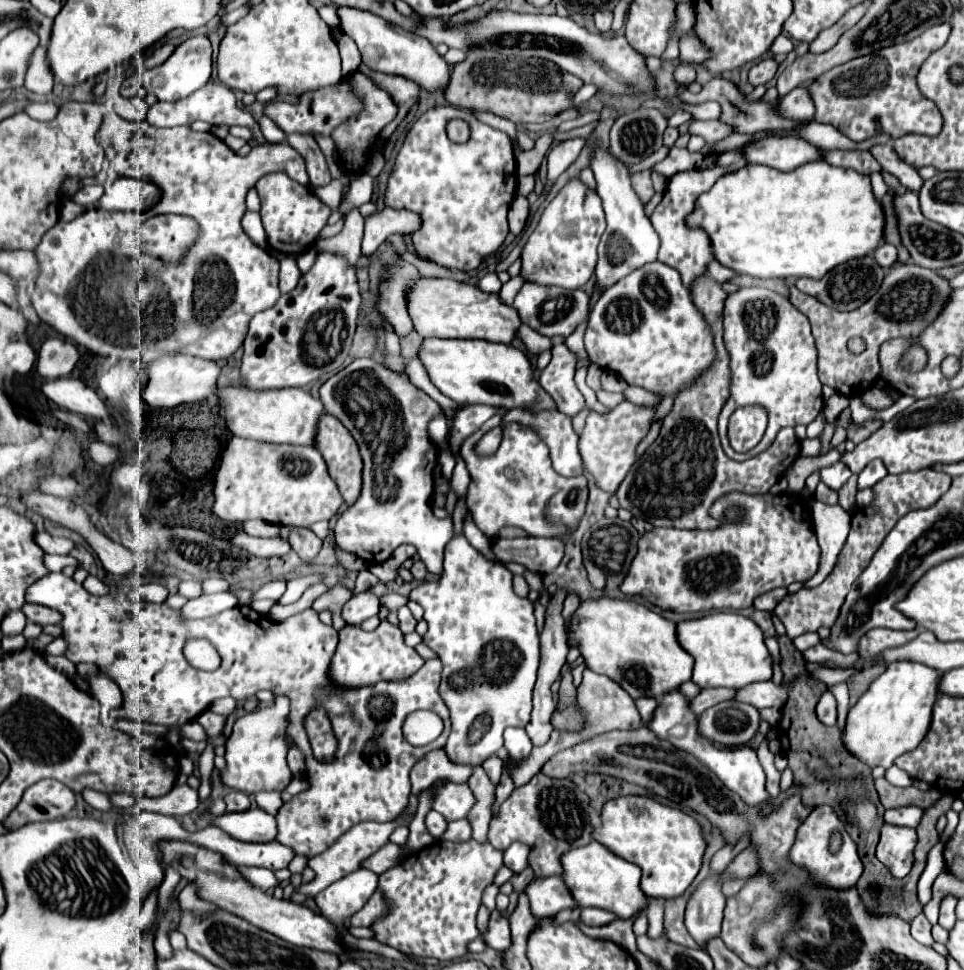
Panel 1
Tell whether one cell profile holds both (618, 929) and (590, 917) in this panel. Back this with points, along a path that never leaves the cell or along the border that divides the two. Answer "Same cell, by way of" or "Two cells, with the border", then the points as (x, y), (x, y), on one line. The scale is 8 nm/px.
Two cells, with the border (580, 921), (587, 926), (599, 927), (613, 922), (618, 917)

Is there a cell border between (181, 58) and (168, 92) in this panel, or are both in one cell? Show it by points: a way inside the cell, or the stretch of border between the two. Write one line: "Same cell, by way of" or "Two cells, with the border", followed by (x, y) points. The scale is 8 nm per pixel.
Same cell, by way of (178, 84)

